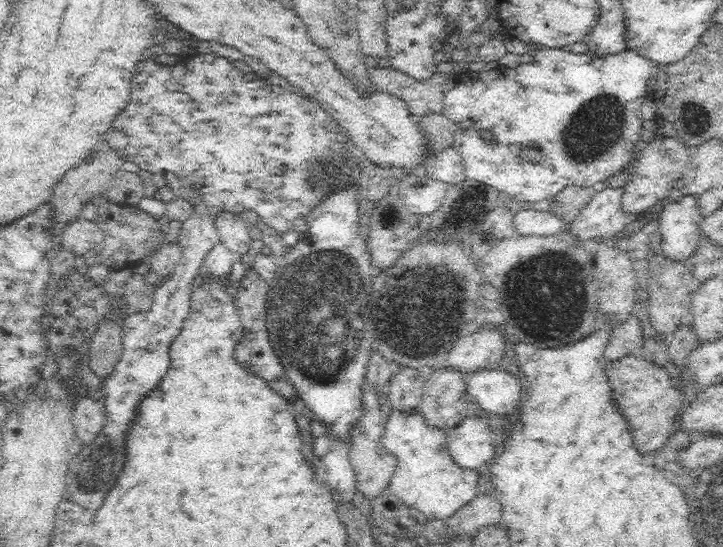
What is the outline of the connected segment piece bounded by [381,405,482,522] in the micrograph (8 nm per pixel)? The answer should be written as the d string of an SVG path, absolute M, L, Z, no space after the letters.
M390 405L383 425L383 446L395 456L394 472L389 478L389 488L400 500L420 510L428 518L445 522L481 490L480 478L474 469L462 467L450 454L447 430L432 425L417 409L402 409Z

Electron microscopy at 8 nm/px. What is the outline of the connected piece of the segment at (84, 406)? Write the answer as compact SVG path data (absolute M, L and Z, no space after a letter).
M83 397L76 402L73 416L75 438L82 446L90 446L98 440L98 436L106 426L107 416L102 400Z

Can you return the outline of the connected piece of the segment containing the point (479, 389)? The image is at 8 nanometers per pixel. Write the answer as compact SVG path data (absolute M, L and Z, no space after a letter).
M498 366L479 368L467 377L469 399L483 409L507 416L519 410L523 377Z

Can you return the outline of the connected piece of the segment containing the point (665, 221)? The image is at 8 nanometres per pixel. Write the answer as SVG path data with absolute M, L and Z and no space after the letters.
M681 194L675 197L675 200L670 204L664 205L660 210L659 220L659 228L663 239L663 252L677 260L690 258L694 254L698 243L700 243L700 238L705 233L702 227L704 218L698 198L694 194Z

